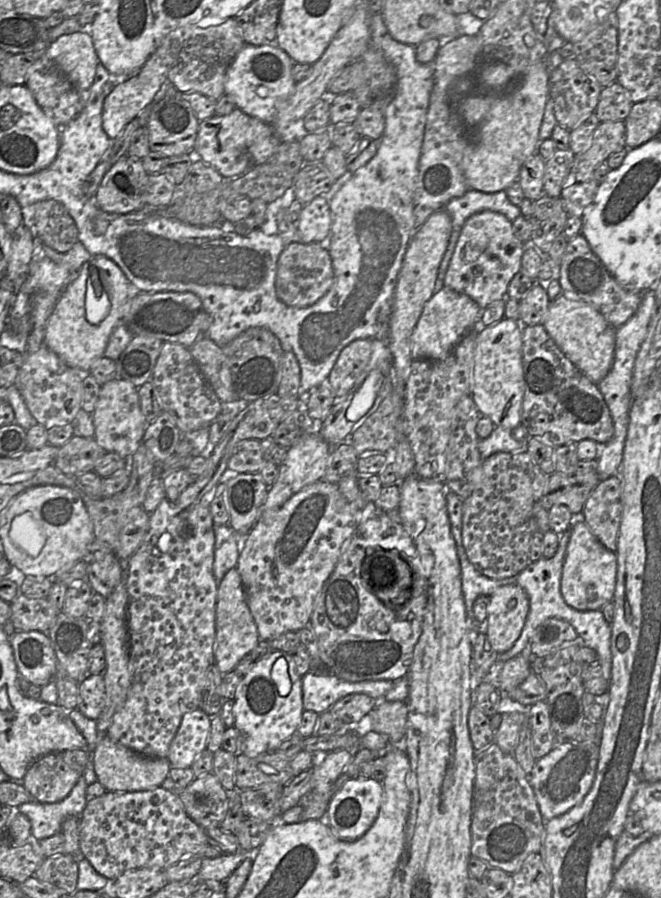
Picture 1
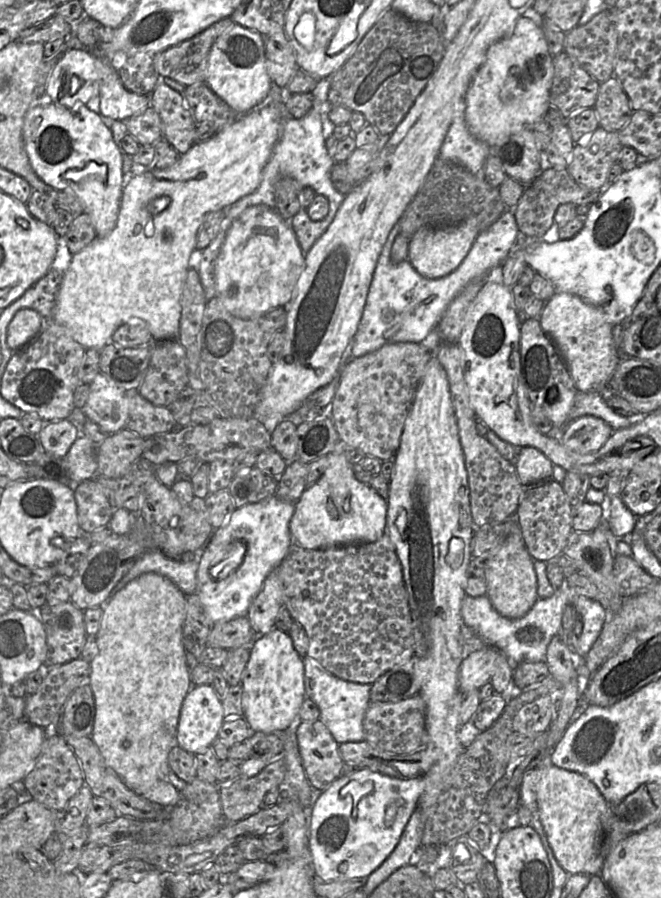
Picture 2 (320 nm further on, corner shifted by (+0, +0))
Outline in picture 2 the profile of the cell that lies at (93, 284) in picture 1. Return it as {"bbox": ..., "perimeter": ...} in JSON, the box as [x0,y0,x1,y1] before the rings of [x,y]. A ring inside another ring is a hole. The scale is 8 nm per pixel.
{"bbox":[23,103,123,237],"perimeter":[[[44,103],[30,108],[24,117],[23,141],[37,176],[50,187],[72,192],[82,203],[97,237],[107,236],[116,226],[123,188],[123,154],[113,133],[99,113],[84,105],[64,107]]]}

